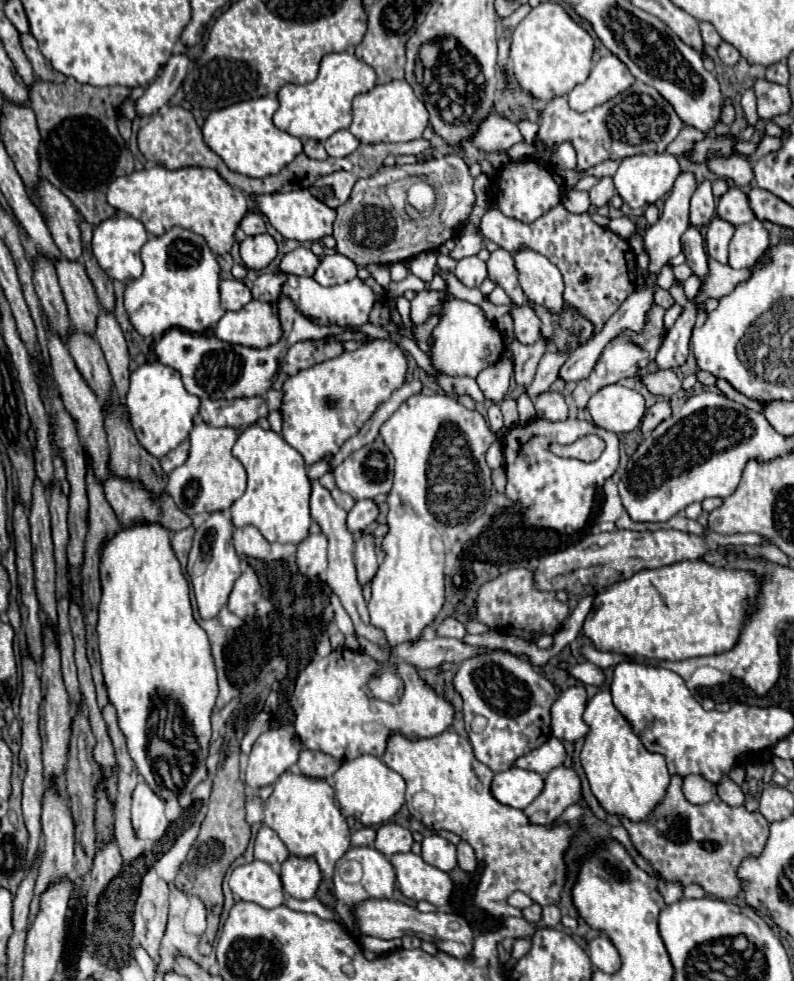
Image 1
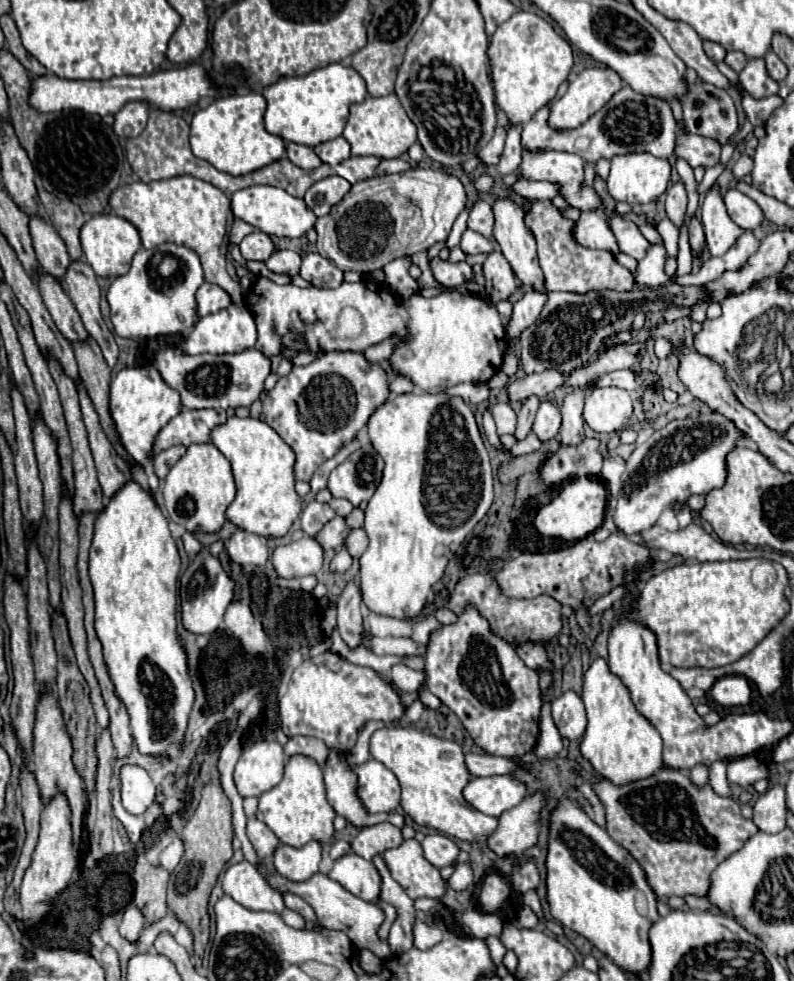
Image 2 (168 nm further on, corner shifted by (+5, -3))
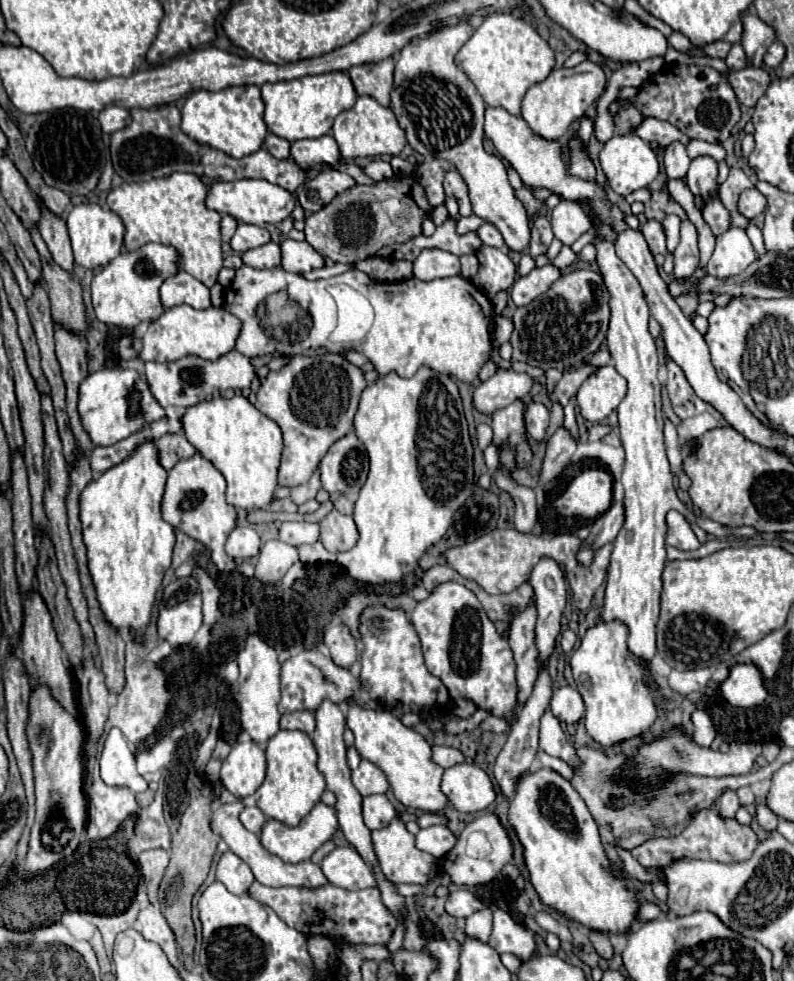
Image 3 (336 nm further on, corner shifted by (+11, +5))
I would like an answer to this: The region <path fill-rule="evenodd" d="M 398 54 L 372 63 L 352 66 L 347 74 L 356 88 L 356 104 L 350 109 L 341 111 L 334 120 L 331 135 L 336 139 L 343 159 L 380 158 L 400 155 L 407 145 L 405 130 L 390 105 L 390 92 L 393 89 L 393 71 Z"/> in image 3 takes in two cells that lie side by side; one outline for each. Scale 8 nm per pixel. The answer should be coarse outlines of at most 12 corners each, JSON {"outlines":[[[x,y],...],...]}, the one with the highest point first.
{"outlines":[[[398,54],[352,66],[358,96],[389,106]],[[367,95],[341,111],[331,135],[343,159],[400,155],[405,130]]]}

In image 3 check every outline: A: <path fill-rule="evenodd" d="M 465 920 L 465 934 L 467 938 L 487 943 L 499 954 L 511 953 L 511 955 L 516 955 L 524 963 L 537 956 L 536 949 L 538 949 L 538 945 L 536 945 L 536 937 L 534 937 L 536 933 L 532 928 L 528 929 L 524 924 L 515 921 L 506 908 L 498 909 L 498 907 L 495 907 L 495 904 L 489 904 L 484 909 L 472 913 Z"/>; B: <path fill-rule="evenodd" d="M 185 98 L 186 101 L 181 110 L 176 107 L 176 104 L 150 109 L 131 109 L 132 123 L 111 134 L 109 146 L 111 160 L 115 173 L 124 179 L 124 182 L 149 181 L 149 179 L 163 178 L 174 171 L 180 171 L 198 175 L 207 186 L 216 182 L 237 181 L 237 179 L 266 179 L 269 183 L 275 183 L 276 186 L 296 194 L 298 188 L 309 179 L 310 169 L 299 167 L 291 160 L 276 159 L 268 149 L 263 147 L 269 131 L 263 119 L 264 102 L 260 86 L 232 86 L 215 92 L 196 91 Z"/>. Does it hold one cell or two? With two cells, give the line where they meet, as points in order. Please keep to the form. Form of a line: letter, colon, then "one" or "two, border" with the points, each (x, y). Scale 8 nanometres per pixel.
A: two, border (492, 905), (492, 928), (487, 944)
B: two, border (181, 110), (180, 129), (198, 142), (221, 150), (235, 158), (262, 148)

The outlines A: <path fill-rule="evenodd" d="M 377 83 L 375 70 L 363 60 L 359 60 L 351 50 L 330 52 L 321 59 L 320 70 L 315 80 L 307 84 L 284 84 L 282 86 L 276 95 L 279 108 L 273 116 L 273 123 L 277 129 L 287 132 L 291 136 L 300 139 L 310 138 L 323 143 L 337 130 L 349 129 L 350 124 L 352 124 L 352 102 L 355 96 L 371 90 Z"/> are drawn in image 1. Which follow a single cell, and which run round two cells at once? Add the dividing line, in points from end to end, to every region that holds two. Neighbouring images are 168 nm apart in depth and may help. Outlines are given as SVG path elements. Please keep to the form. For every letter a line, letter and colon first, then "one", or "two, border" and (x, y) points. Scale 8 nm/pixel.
A: one

